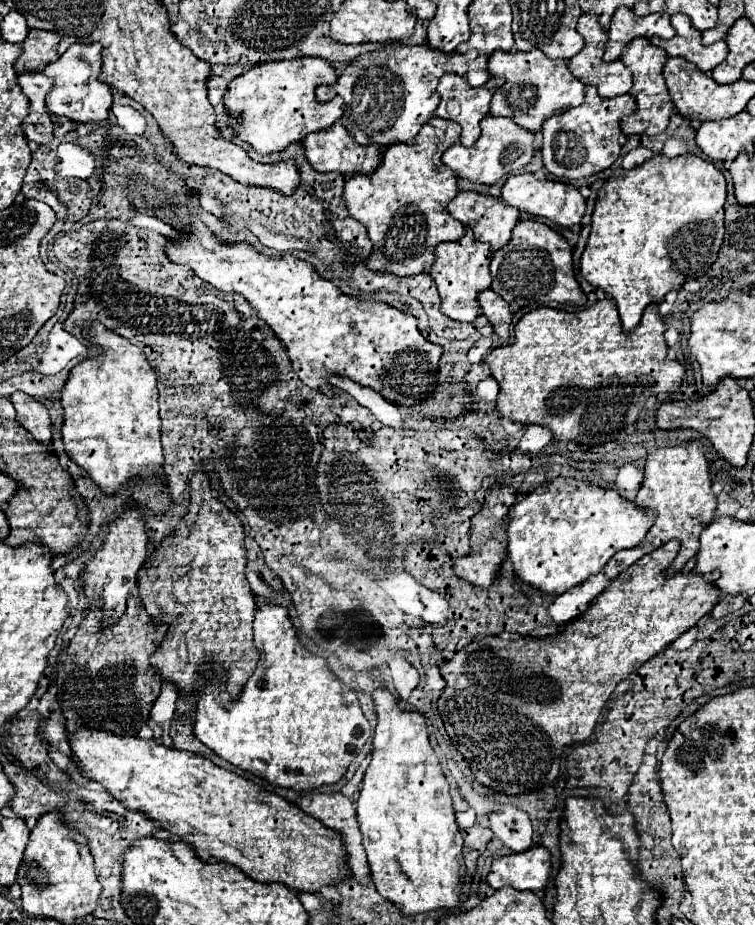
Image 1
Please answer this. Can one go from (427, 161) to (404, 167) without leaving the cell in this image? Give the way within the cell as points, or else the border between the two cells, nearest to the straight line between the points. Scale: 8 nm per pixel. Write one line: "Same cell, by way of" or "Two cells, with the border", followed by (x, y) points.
Same cell, by way of (403, 164)

